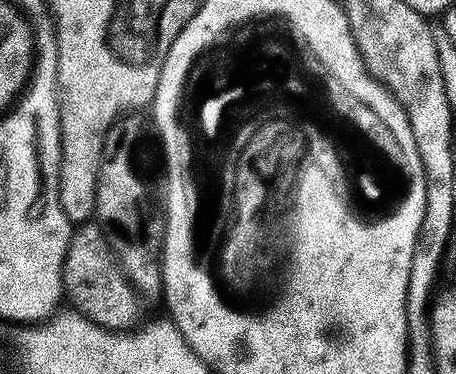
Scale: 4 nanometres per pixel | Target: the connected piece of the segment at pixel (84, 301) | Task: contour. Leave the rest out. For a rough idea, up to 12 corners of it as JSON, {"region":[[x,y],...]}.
{"region":[[73,228],[69,306],[104,330],[143,322],[143,300],[105,231]]}

